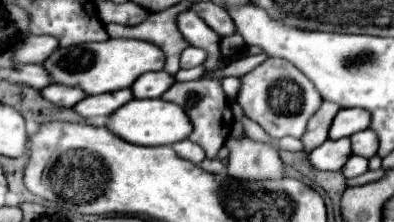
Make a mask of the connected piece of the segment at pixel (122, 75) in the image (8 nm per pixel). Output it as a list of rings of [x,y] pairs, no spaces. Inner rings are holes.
[[[108,39],[104,43],[82,43],[76,47],[56,49],[42,65],[52,77],[52,83],[78,87],[86,95],[100,95],[100,93],[112,93],[130,87],[134,79],[138,79],[142,73],[163,70],[164,53],[160,51],[160,47],[146,41]]]

